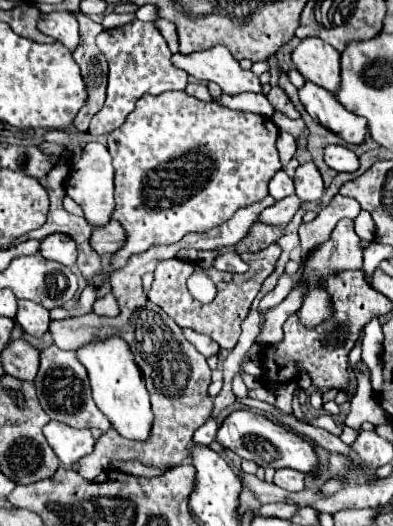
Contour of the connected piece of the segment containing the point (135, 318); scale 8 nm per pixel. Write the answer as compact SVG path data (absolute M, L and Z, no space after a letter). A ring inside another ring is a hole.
M266 196L264 200L258 200L242 210L238 210L230 220L226 220L224 224L202 232L202 234L186 234L180 242L170 244L170 246L152 246L150 250L142 252L142 254L134 254L128 264L120 270L116 270L110 278L110 286L112 286L112 294L116 296L118 304L120 304L120 316L116 318L98 318L96 326L92 328L92 316L80 316L80 318L72 318L72 320L60 320L60 322L52 322L50 324L50 334L54 338L54 344L64 348L64 350L78 350L82 346L86 346L90 340L98 338L110 338L110 336L118 336L124 338L134 354L134 360L138 364L138 368L142 368L142 376L146 382L146 388L150 392L150 400L152 400L152 412L154 412L154 426L152 426L152 436L148 442L134 442L134 440L126 440L122 438L116 430L108 430L102 438L98 438L94 452L84 456L78 466L80 466L80 476L86 480L94 480L100 472L108 470L108 464L114 460L138 460L146 466L156 466L156 468L172 468L182 464L188 454L190 454L190 442L192 442L192 434L208 422L210 412L212 412L212 398L208 396L208 386L210 386L210 368L206 364L206 358L184 338L182 328L164 314L164 310L158 310L158 306L154 306L146 292L140 290L140 278L154 270L158 262L174 258L178 254L178 250L182 248L196 248L196 250L216 250L216 248L224 248L224 246L234 246L240 238L244 238L250 230L250 226L256 222L256 218L260 216L260 212L268 206L274 204L272 196Z

